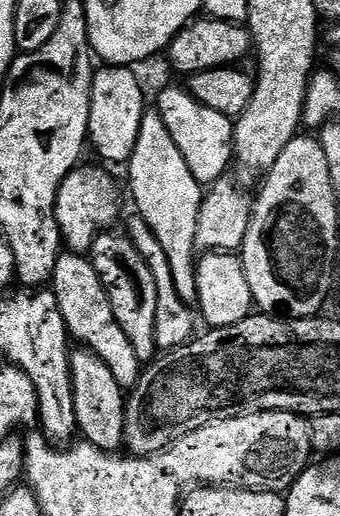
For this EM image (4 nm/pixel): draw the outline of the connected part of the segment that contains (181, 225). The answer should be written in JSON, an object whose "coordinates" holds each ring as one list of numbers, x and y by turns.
{"coordinates":[[156,111,146,112,143,123,139,127,139,139,135,143,135,151,127,162,129,169,129,189,133,192,133,201,137,204,136,212,147,219,147,227,155,231,155,239,163,247,167,255,167,263,171,263,171,275,175,275,175,291,179,291,179,299,193,303,197,300,197,224,201,210,203,187,191,175,191,167,187,167,187,159,179,155,179,147,175,147,175,139,171,139,171,131,167,131,167,123]]}

